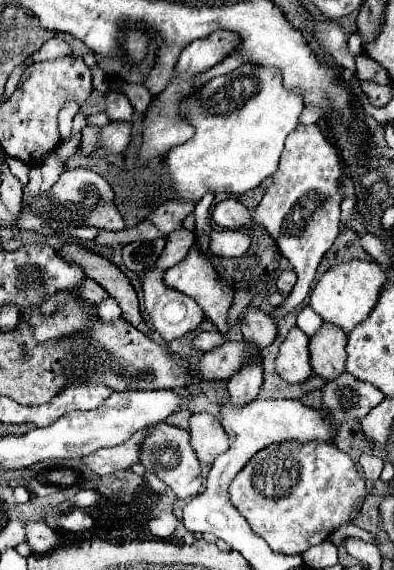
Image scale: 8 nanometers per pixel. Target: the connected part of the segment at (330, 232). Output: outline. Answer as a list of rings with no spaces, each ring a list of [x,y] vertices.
[[[300,124],[288,134],[280,156],[280,168],[274,172],[272,184],[266,188],[260,204],[254,210],[248,210],[238,200],[228,198],[212,212],[214,224],[224,230],[244,230],[252,224],[262,226],[276,240],[280,254],[290,260],[298,274],[298,282],[286,302],[278,308],[280,314],[288,314],[308,296],[318,264],[340,232],[342,188],[342,160],[338,148],[324,136],[324,130],[318,124]]]

